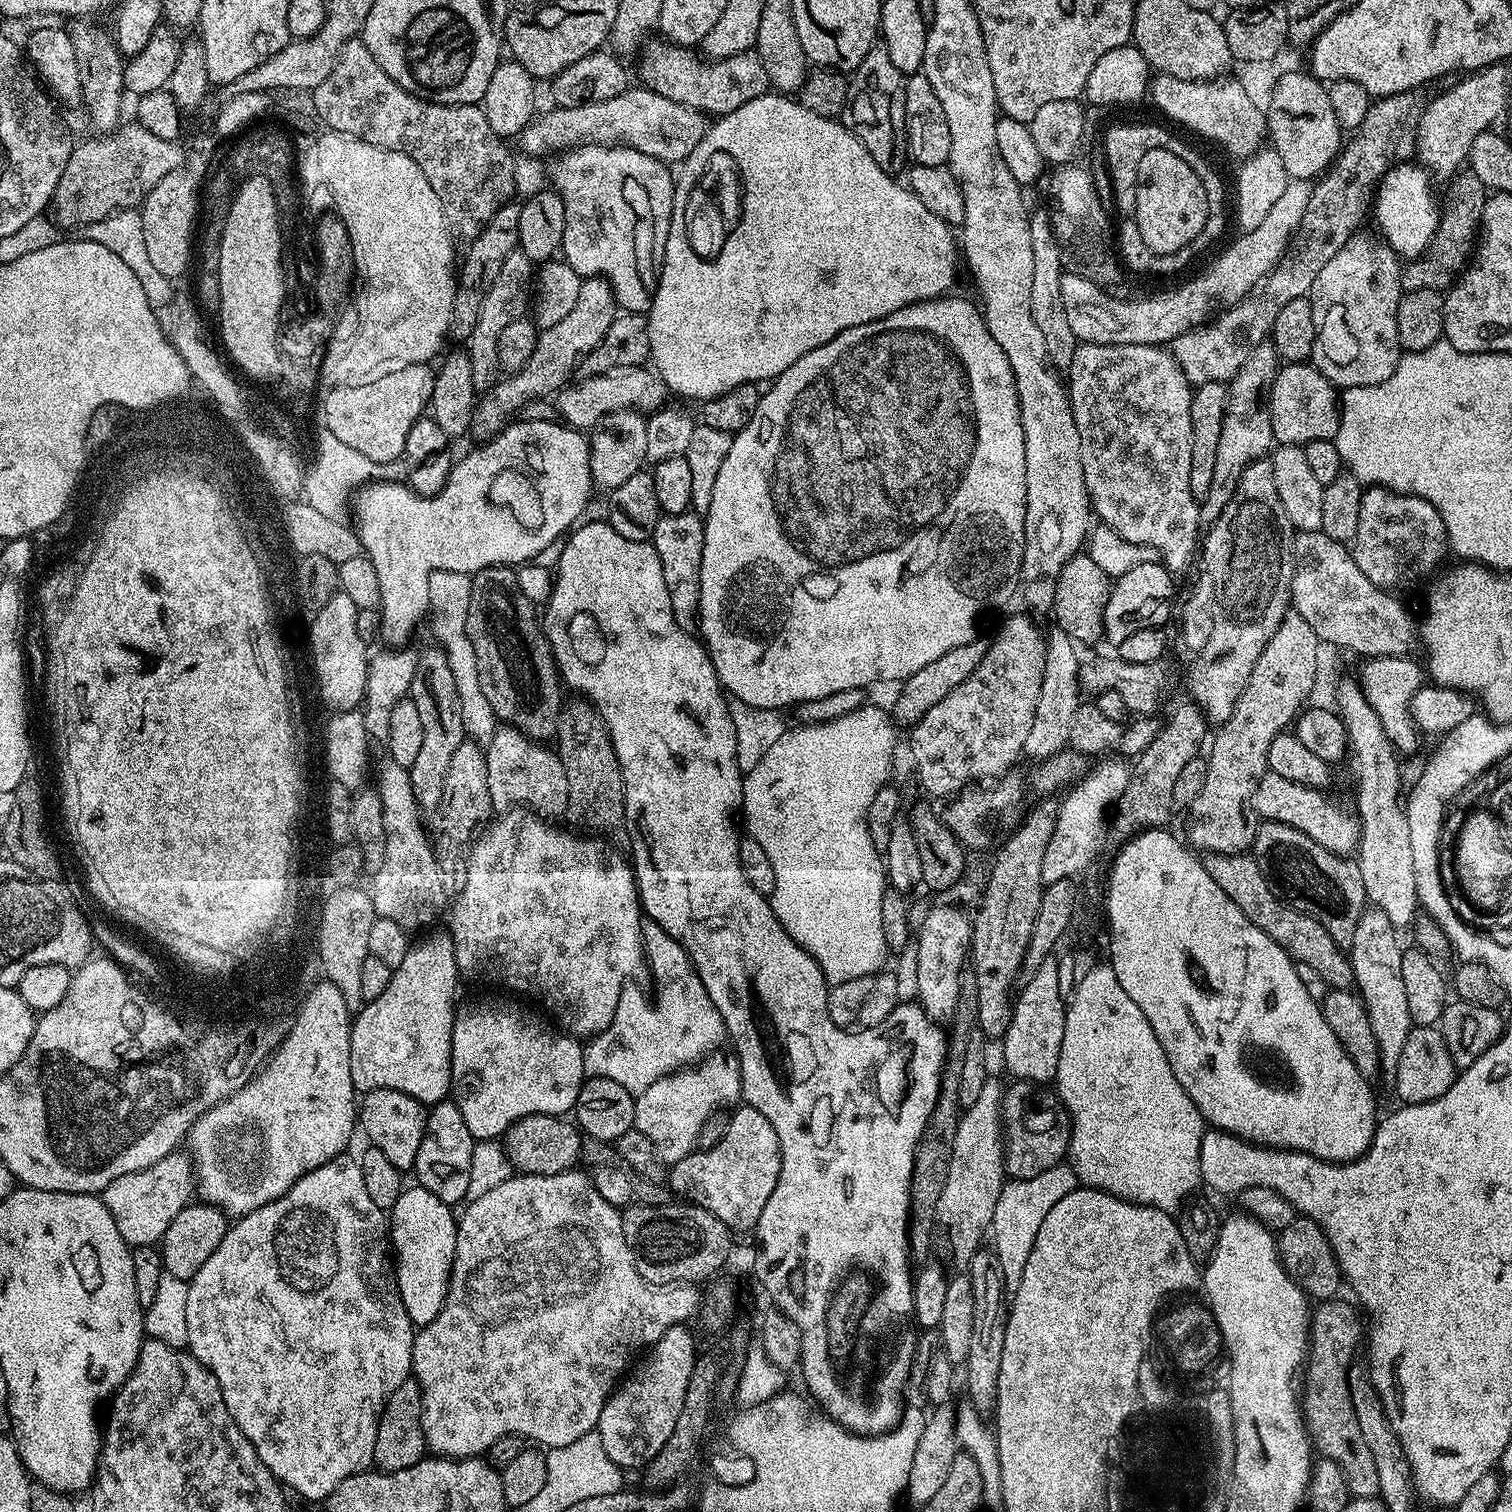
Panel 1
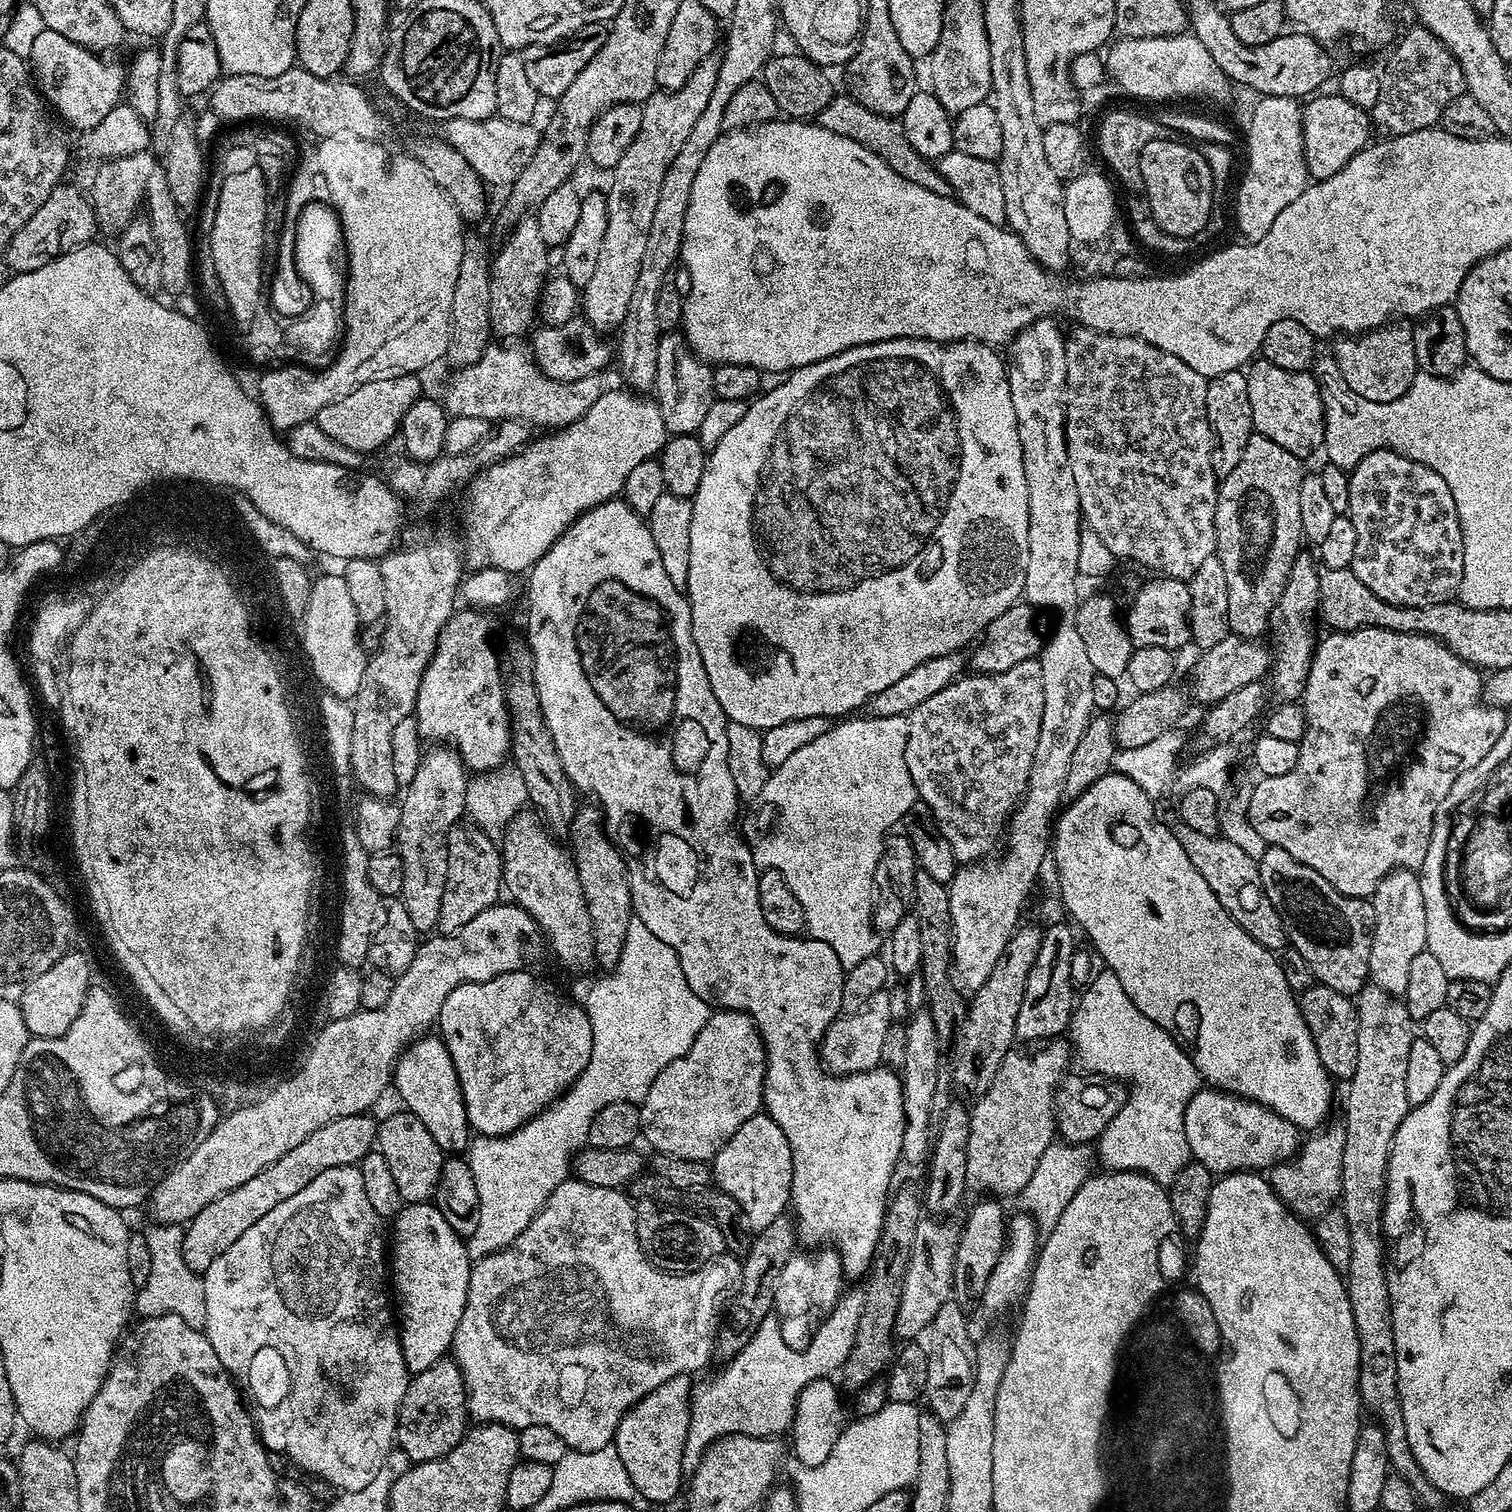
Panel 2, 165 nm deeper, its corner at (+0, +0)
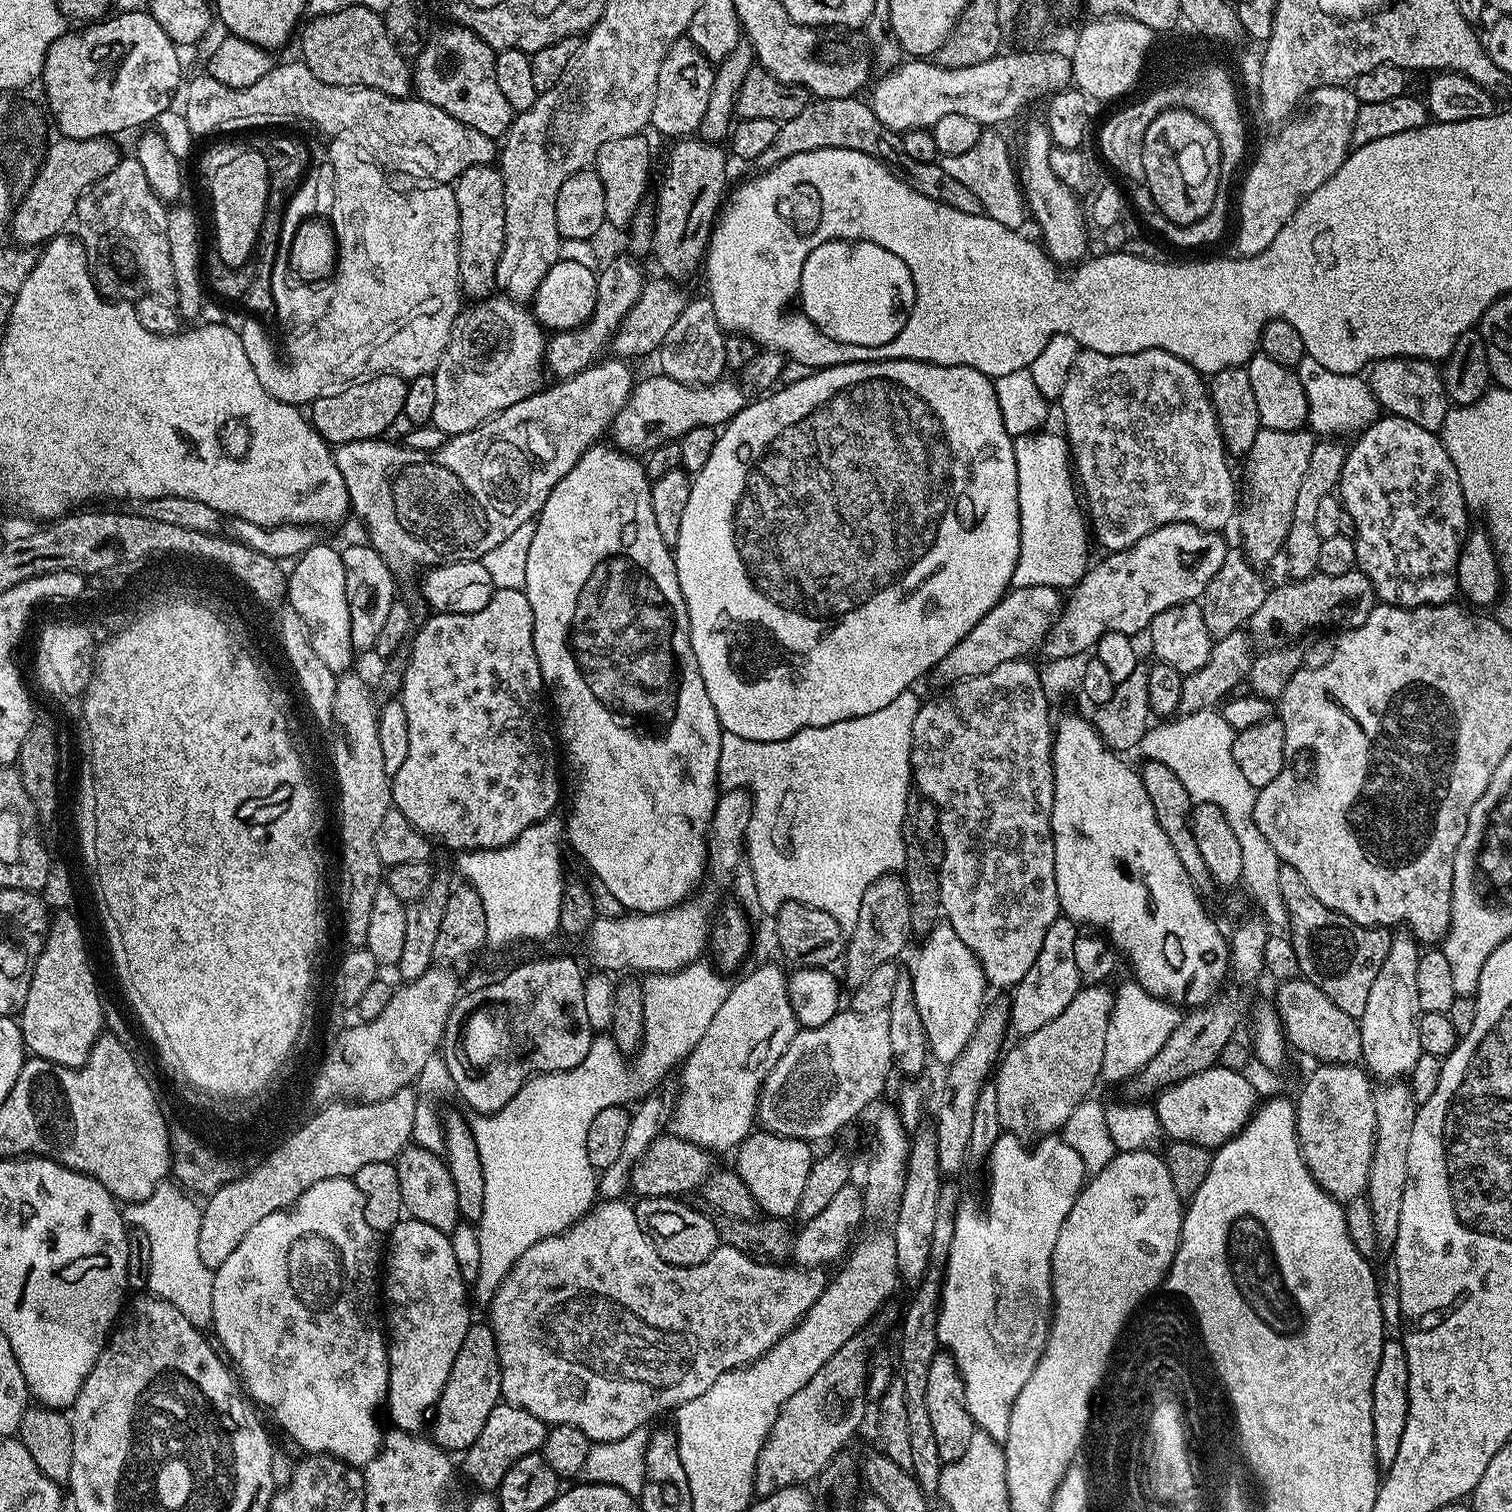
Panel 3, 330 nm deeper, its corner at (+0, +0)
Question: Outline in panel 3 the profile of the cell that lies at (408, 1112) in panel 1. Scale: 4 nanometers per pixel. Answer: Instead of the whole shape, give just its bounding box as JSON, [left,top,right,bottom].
[394,1146,462,1234]

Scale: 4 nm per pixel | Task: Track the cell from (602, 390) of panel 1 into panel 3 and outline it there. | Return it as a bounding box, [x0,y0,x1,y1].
[431,294,546,438]

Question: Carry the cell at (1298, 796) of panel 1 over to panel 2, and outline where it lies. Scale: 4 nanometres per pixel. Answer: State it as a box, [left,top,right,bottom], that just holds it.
[1246,628,1507,898]

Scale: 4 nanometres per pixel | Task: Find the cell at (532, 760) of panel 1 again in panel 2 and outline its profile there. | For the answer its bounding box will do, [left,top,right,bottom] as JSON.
[502,810,596,972]

